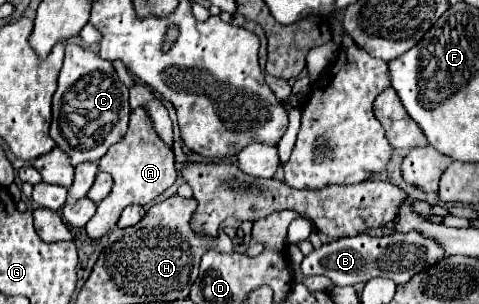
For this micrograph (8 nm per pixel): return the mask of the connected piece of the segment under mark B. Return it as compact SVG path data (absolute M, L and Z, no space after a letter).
M408 232L408 234L390 234L390 236L372 236L372 234L362 234L362 236L348 236L348 238L338 238L332 240L330 244L324 244L322 248L314 250L312 254L304 256L302 260L302 272L306 276L310 274L322 274L334 282L334 286L354 286L354 284L366 284L368 280L376 276L384 276L394 280L396 284L408 282L416 272L422 272L426 266L438 262L444 258L444 250L420 236L418 232Z

